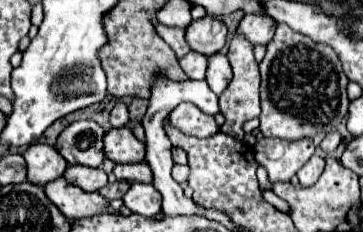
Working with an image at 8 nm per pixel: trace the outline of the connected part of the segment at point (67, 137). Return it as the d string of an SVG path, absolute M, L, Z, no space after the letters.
M80 120L62 130L56 142L56 150L68 164L82 164L98 168L104 162L102 150L104 130L92 120Z

